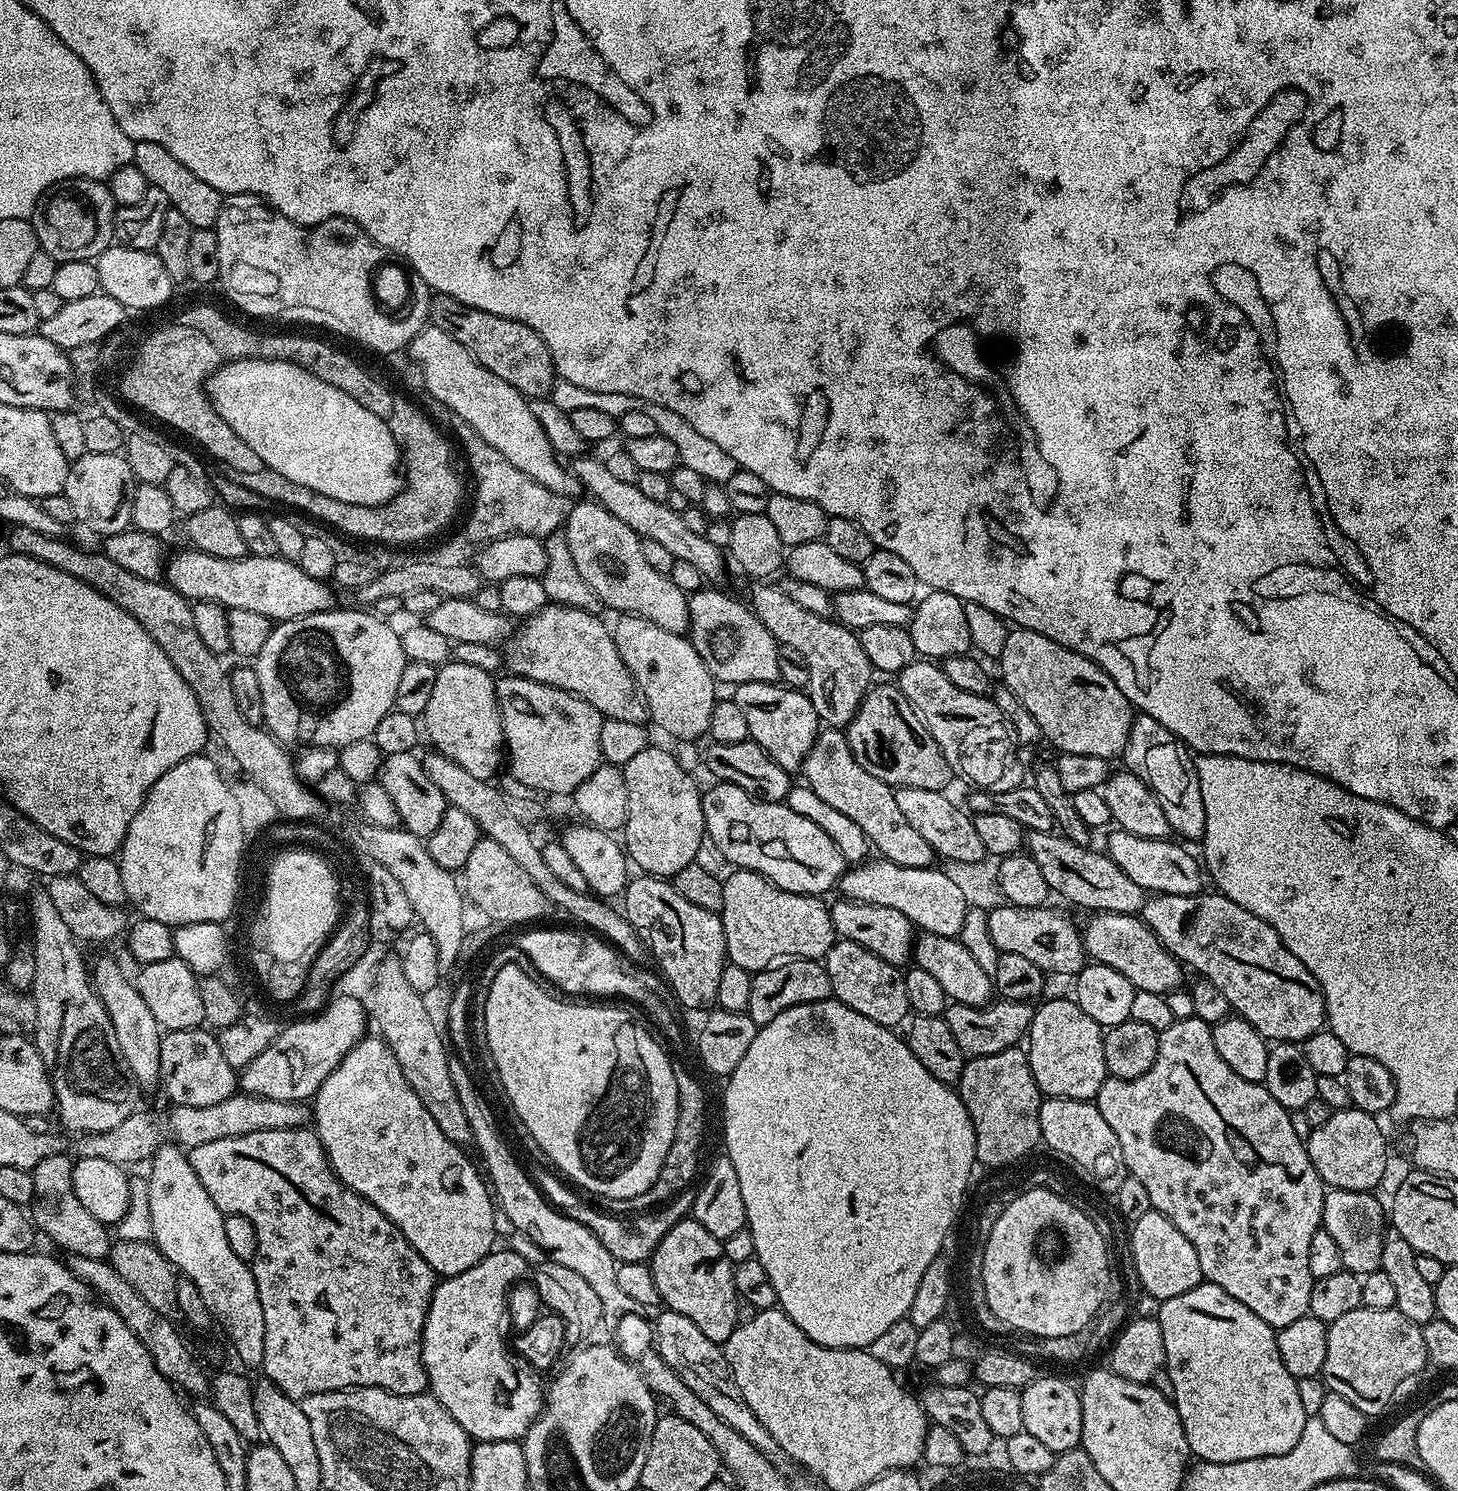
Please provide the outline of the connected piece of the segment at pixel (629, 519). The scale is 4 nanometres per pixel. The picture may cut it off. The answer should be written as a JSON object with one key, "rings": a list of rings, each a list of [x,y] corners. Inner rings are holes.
{"rings":[[[591,454],[575,457],[571,461],[570,470],[578,478],[581,489],[591,499],[606,510],[610,510],[614,518],[626,522],[626,526],[630,526],[630,530],[634,530],[634,534],[638,534],[641,540],[659,542],[669,554],[674,554],[676,560],[692,563],[698,569],[698,574],[704,576],[705,581],[720,582],[716,580],[723,578],[724,560],[726,564],[725,549],[708,541],[702,534],[694,534],[684,523],[681,513],[670,510],[667,504],[645,498],[636,484],[621,482],[620,479],[613,478],[610,470],[606,470],[604,460],[600,458],[595,460]]]}

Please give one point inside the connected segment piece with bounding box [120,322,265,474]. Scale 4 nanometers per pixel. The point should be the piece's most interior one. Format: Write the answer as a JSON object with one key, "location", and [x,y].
{"location":[168,378]}

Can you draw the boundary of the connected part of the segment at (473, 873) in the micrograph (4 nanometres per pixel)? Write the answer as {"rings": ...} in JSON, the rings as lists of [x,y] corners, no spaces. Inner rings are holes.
{"rings":[[[482,838],[474,846],[470,858],[466,858],[462,869],[462,892],[465,897],[484,916],[497,920],[500,924],[528,924],[550,911],[546,894],[530,882],[530,874],[498,846],[498,842]],[[472,899],[472,900],[471,900]]]}

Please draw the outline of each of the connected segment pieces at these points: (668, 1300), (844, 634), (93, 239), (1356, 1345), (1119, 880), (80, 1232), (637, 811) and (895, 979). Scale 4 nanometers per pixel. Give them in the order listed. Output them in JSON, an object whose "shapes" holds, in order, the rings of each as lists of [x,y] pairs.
{"shapes":[[[[689,1218],[678,1222],[678,1226],[658,1242],[650,1267],[663,1307],[690,1318],[710,1342],[723,1346],[730,1334],[734,1334],[742,1309],[742,1301],[734,1286],[734,1266],[726,1258],[723,1243],[714,1238],[706,1226]]],[[[756,582],[751,585],[753,588],[746,595],[746,600],[752,613],[760,619],[762,626],[766,626],[766,630],[770,630],[777,644],[794,646],[794,650],[799,650],[806,657],[810,665],[806,694],[812,700],[821,725],[847,729],[862,698],[874,684],[874,669],[870,658],[866,658],[866,650],[862,650],[859,635],[835,619],[827,620],[818,614],[810,614],[810,610],[802,610],[802,606],[793,602],[779,583],[772,583],[776,582]]],[[[63,180],[53,188],[43,192],[36,208],[32,211],[31,222],[38,234],[40,251],[50,254],[57,262],[95,261],[113,243],[112,227],[116,217],[117,205],[112,200],[109,185],[102,180]]],[[[1366,1307],[1350,1310],[1338,1322],[1328,1325],[1328,1337],[1326,1338],[1326,1362],[1322,1379],[1325,1388],[1334,1394],[1342,1394],[1346,1402],[1354,1402],[1358,1410],[1362,1410],[1365,1416],[1375,1418],[1384,1407],[1392,1400],[1392,1395],[1400,1388],[1403,1380],[1419,1374],[1428,1364],[1426,1354],[1426,1342],[1422,1342],[1421,1325],[1410,1322],[1410,1318],[1402,1318],[1402,1314],[1396,1308],[1390,1310],[1370,1310]]],[[[1029,831],[1026,836],[1026,852],[1038,862],[1046,878],[1049,889],[1064,900],[1088,908],[1089,913],[1117,912],[1135,916],[1143,913],[1146,893],[1138,882],[1130,879],[1130,874],[1122,870],[1103,851],[1095,852],[1095,847],[1080,846],[1070,838],[1052,832]]],[[[67,1155],[47,1156],[38,1162],[30,1171],[34,1178],[34,1198],[30,1205],[30,1219],[48,1240],[53,1240],[68,1256],[82,1258],[105,1259],[114,1243],[109,1229],[82,1202],[78,1202],[78,1194],[74,1194],[72,1185],[73,1161],[67,1160]]],[[[649,746],[642,750],[642,754],[630,758],[630,762],[623,764],[626,790],[630,790],[630,810],[626,814],[626,822],[622,829],[622,844],[626,849],[627,859],[636,864],[641,873],[671,878],[682,870],[682,866],[690,866],[697,859],[700,847],[706,844],[704,830],[704,815],[702,814],[702,788],[696,785],[696,776],[682,770],[678,766],[675,755],[664,748]]],[[[837,939],[830,946],[822,963],[826,974],[830,974],[832,996],[850,1006],[850,1010],[858,1010],[858,1014],[870,1018],[870,1022],[878,1022],[890,1029],[895,1029],[896,1024],[903,1025],[909,1019],[904,972],[897,965],[878,958],[878,954],[870,954],[870,950],[866,950],[866,946],[858,946],[858,942],[842,939]]]]}

